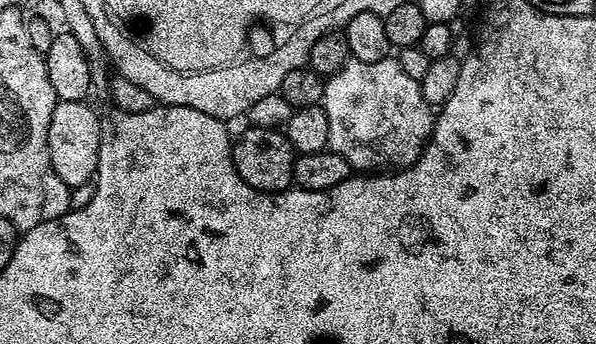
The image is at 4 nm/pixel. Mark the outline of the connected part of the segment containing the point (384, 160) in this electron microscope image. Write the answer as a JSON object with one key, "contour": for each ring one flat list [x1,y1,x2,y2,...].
{"contour":[[394,56,376,60,376,64,351,58,344,68,340,68,340,72,325,79,320,105,328,116,329,149,344,156,344,160,348,160,348,164,358,172,397,172,406,169,422,155,422,149,434,133,435,111,424,100,420,83,400,68]]}

